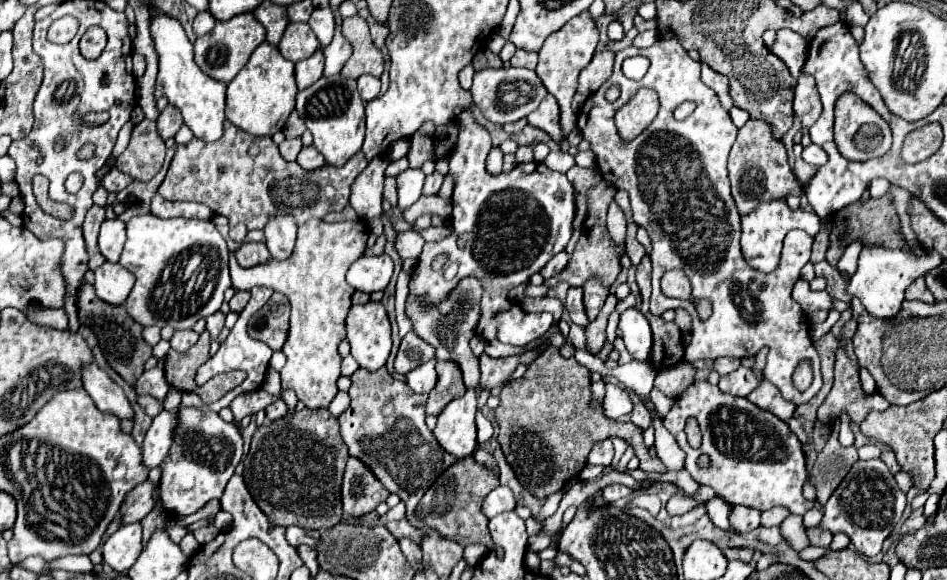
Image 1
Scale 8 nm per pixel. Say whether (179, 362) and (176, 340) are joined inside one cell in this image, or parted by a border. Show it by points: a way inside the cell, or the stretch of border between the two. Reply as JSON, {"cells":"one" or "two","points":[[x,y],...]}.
{"cells":"two","points":[[171,349],[174,349],[177,353],[185,353],[185,351],[188,351],[193,345],[197,344],[200,335]]}

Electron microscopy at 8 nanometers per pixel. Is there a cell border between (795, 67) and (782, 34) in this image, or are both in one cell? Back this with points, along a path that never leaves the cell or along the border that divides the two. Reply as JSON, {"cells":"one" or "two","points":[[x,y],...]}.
{"cells":"one","points":[[795,48]]}

